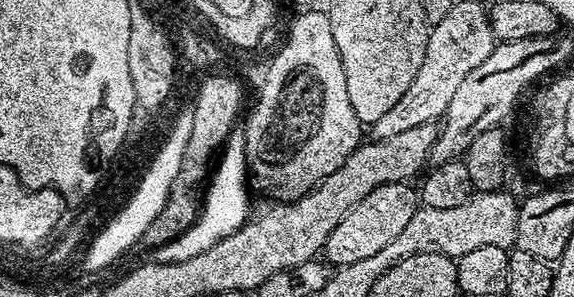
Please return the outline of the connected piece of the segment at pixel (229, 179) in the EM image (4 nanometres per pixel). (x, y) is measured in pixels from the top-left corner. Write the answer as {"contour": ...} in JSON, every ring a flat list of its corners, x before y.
{"contour":[[237,121,232,126,221,150,195,224,186,233,180,234,174,242,153,248,148,255,149,262,168,264,174,261,184,261,189,257,194,257,195,254,202,253,205,249,210,249,211,245,216,245,218,241,224,240,230,233,243,227,250,215,248,212,248,179,250,180,250,166,246,151,246,131,244,123]]}

